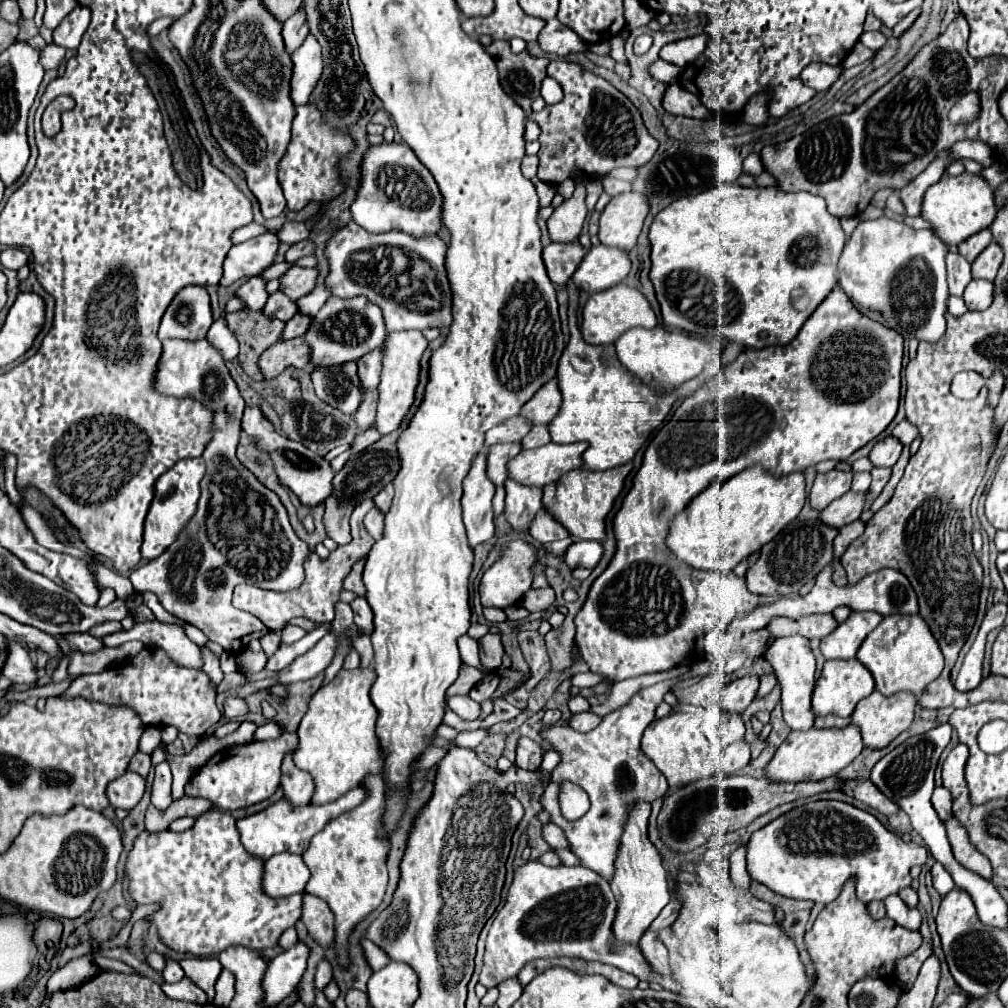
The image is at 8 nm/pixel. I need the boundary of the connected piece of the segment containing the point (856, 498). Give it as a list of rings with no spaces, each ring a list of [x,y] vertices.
[[[845,493],[843,497],[835,499],[829,507],[821,511],[821,521],[827,523],[829,527],[843,527],[847,523],[853,523],[859,519],[863,505],[865,505],[865,495],[867,493]]]

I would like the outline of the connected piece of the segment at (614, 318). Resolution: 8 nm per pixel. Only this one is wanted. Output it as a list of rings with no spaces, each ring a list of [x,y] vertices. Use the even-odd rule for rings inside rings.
[[[619,283],[615,287],[609,287],[605,291],[593,293],[589,301],[583,307],[583,323],[581,323],[581,335],[591,345],[611,345],[619,335],[623,335],[631,327],[645,327],[653,329],[657,325],[657,317],[645,299],[641,291],[635,287],[629,287],[625,283]]]

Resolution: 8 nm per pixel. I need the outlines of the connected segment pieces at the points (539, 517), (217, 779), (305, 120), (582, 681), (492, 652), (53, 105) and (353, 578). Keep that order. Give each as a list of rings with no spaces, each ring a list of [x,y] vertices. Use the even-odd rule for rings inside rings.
[[[541,509],[535,515],[535,519],[533,519],[531,527],[529,527],[529,533],[531,533],[531,537],[535,541],[539,541],[543,545],[545,543],[551,543],[551,541],[557,541],[557,539],[569,537],[567,529],[549,511],[545,511],[545,509]]]
[[[281,733],[273,741],[251,741],[247,745],[235,745],[213,755],[185,785],[185,795],[205,797],[221,811],[235,811],[253,803],[269,799],[279,787],[283,755],[297,749],[295,733]],[[217,799],[219,803],[217,803]]]
[[[315,105],[297,107],[293,119],[291,141],[285,151],[285,157],[279,163],[278,179],[287,199],[287,209],[301,211],[309,203],[323,203],[339,197],[345,191],[345,181],[339,171],[339,163],[345,155],[355,149],[355,139],[345,131],[333,129],[321,119],[321,111]]]
[[[579,673],[579,675],[575,675],[575,677],[571,679],[573,687],[577,687],[577,689],[595,687],[595,685],[599,685],[599,683],[605,683],[605,681],[609,681],[609,679],[603,677],[603,675],[595,675],[595,673]]]
[[[487,633],[481,641],[479,641],[479,653],[481,653],[481,663],[491,671],[497,669],[501,665],[501,657],[503,657],[503,645],[499,635]]]
[[[57,97],[57,99],[53,99],[47,105],[45,113],[43,113],[43,133],[47,137],[57,135],[61,131],[61,113],[69,111],[73,107],[75,107],[75,103],[73,103],[71,97]]]
[[[361,559],[356,562],[352,567],[351,575],[345,579],[345,589],[347,589],[347,591],[353,591],[355,595],[361,595],[361,597],[367,593],[362,581],[362,573],[365,562],[366,559]]]

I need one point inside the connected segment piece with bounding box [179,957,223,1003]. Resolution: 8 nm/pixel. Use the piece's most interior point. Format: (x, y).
(203, 971)

